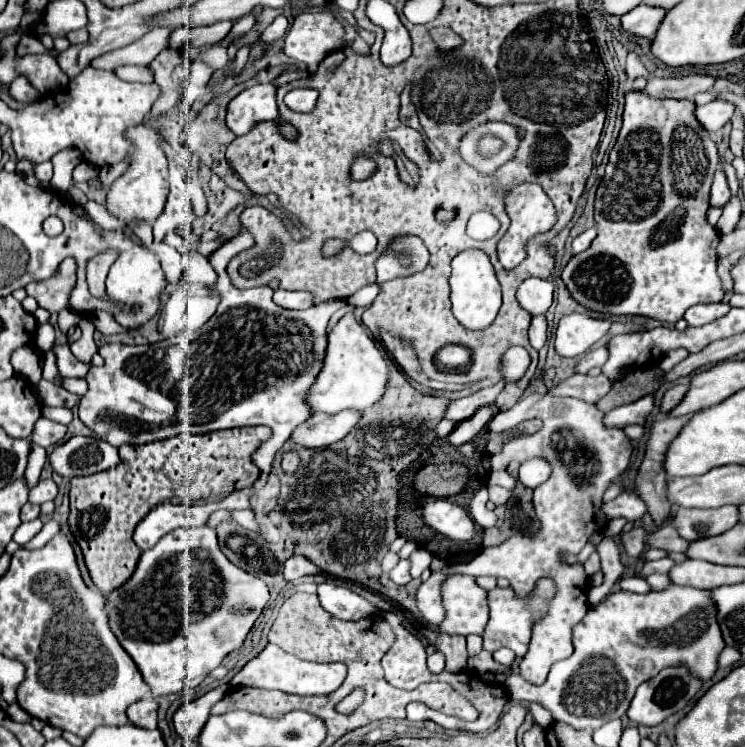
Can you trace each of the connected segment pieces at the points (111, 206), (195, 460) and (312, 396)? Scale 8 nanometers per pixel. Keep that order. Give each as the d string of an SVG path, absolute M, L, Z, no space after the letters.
M138 125L138 127L130 127L126 131L126 137L132 141L132 149L128 153L130 167L122 177L118 177L110 185L108 197L106 197L106 209L110 215L118 217L126 227L130 227L134 221L154 223L156 217L162 213L164 203L166 203L166 195L168 195L166 193L168 161L158 145L160 133L156 133L154 129L150 129L146 125Z
M267 426L236 427L204 435L178 435L140 447L120 447L120 463L96 475L74 477L70 487L70 529L84 551L94 585L102 593L122 587L136 571L142 555L132 541L136 525L160 503L170 499L198 501L252 487L260 471L252 463L254 449L271 435Z
M346 313L334 329L328 333L328 351L324 367L308 393L308 405L312 411L338 413L342 409L368 409L386 391L388 385L388 363L382 357L376 343L368 337L364 327L356 321L354 313Z

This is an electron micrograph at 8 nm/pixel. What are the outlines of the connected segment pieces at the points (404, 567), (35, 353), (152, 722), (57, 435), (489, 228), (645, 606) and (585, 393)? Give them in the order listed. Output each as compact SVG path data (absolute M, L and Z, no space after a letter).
M402 559L402 561L398 563L398 567L390 573L390 577L392 577L392 581L396 581L398 585L408 583L408 581L410 581L410 563L408 563L408 559Z
M26 345L12 353L12 365L16 375L30 383L38 383L42 379L42 355L34 345Z
M144 697L136 703L132 703L128 707L128 721L138 725L138 727L146 727L146 729L154 729L156 727L156 711L158 711L158 699L156 697Z
M40 417L38 423L34 425L34 431L32 431L32 441L38 443L40 447L48 447L52 443L58 443L62 441L66 435L66 425L60 425L60 423L54 423L46 417Z
M474 213L468 221L468 235L472 239L490 239L498 231L500 223L490 213Z
M670 583L664 591L652 591L646 595L618 591L610 593L602 603L590 607L582 623L574 627L574 655L570 659L554 663L542 685L532 685L514 671L512 679L508 679L508 695L516 703L540 703L552 713L554 721L564 721L574 729L594 731L604 723L622 717L628 711L636 687L656 677L664 667L684 665L702 681L710 679L716 671L722 649L724 639L720 635L720 625L716 623L716 603L712 603L712 597L706 591L674 583Z
M572 375L564 381L560 381L558 385L554 385L550 389L552 395L566 395L566 397L576 397L576 399L584 399L584 401L598 401L602 399L608 391L612 389L612 383L606 375L598 375L598 377L590 377L590 375Z

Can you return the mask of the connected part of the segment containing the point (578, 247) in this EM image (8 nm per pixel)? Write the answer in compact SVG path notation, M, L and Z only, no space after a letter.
M594 227L588 229L588 231L584 231L584 233L580 233L580 235L572 241L572 251L574 251L574 255L576 255L576 253L582 253L584 249L588 249L594 237L596 237L596 229L594 229Z

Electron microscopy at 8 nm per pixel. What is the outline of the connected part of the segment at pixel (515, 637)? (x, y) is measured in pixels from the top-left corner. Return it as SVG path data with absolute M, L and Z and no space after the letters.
M538 583L534 595L530 595L528 599L520 601L516 597L516 593L508 587L508 589L492 589L488 593L488 605L490 605L490 621L482 633L484 637L484 649L486 651L496 651L500 647L508 647L512 649L518 657L522 657L528 651L528 643L530 643L530 635L532 635L532 623L536 623L538 619L542 619L548 613L548 585Z

